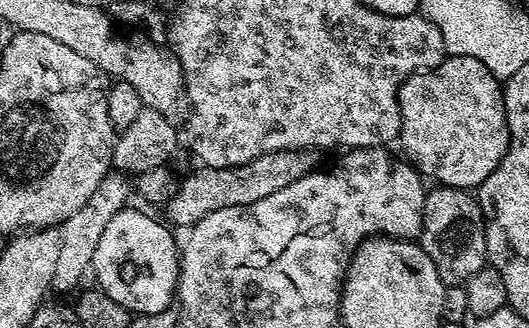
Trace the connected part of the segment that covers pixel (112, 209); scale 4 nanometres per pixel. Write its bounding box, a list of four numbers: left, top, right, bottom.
[52,175,130,293]

